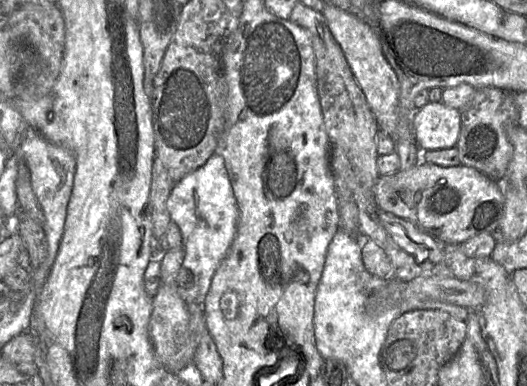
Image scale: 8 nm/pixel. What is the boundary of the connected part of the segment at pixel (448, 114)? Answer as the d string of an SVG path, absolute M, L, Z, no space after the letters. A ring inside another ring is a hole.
M428 102L413 118L414 135L421 151L456 147L461 115L442 102Z

